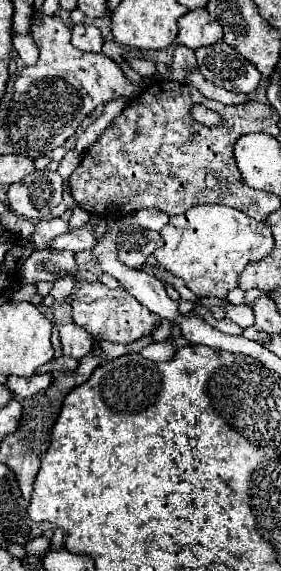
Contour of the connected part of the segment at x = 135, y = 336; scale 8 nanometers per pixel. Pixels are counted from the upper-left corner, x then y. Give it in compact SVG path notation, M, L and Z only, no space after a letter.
M85 284L75 292L73 300L73 322L85 328L95 340L109 340L109 342L121 342L129 344L133 340L139 340L145 334L151 334L151 330L159 324L159 316L153 316L149 308L145 308L141 302L137 302L129 292L123 288L111 290L97 284Z

